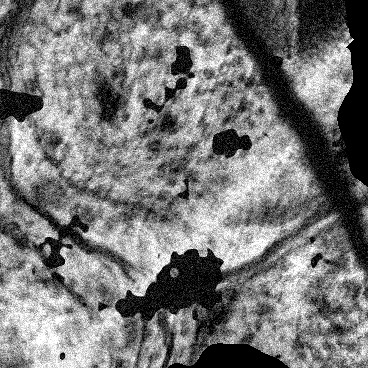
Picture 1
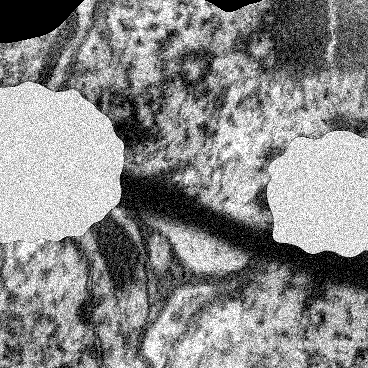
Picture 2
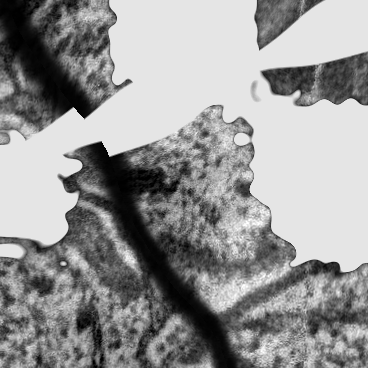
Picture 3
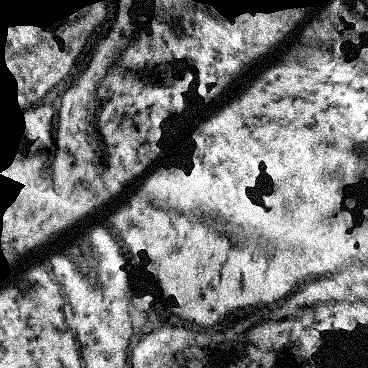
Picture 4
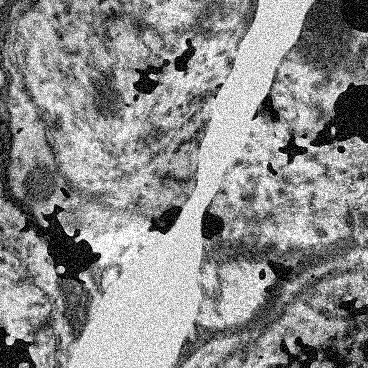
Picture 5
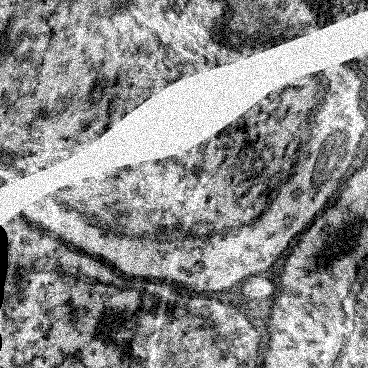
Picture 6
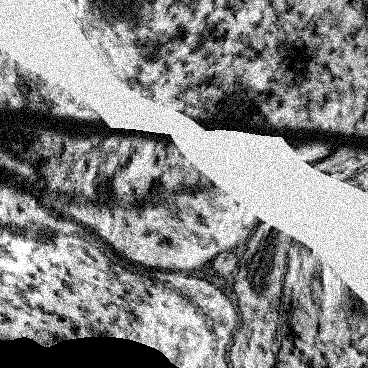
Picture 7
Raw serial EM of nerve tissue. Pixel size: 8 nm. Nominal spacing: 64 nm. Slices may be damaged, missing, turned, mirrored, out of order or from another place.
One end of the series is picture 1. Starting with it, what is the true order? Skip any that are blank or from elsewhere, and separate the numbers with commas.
1, 5, 7, 2, 3, 4, 6

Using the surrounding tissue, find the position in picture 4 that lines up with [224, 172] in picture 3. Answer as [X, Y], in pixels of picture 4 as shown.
[232, 146]

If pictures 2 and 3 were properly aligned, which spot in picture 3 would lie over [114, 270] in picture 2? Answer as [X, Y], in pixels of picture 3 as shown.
[117, 294]

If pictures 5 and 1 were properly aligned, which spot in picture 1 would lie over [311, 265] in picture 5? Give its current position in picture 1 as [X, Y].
[320, 215]

